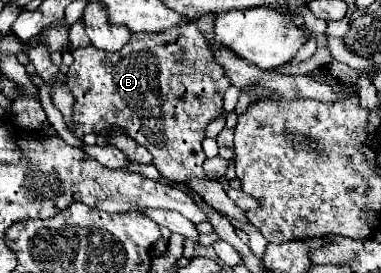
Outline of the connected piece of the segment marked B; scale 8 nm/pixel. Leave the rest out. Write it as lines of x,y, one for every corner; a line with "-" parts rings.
187,23
183,27
167,29
161,33
133,35
127,47
113,53
99,51
95,45
77,47
71,53
75,61
67,73
67,87
71,87
71,95
75,95
75,107
73,119
71,123
67,123
69,131
73,131
77,137
83,137
87,133
101,133
111,127
127,131
127,135
131,135
153,155
155,167
165,177
187,183
195,193
205,199
205,203
209,203
217,211
223,211
239,221
247,221
245,213
227,197
221,183
203,175
203,163
207,159
201,149
201,141
205,139
203,131
211,119
223,113
223,95
231,81
223,73
223,69
213,63
211,51
195,25
191,27
191,23

